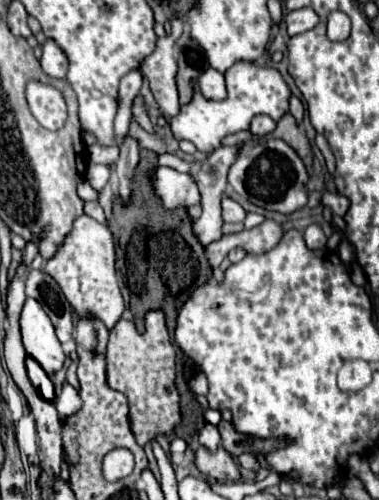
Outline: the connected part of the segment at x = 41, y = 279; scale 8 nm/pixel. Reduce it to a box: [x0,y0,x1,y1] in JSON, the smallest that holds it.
[27,269,73,345]

